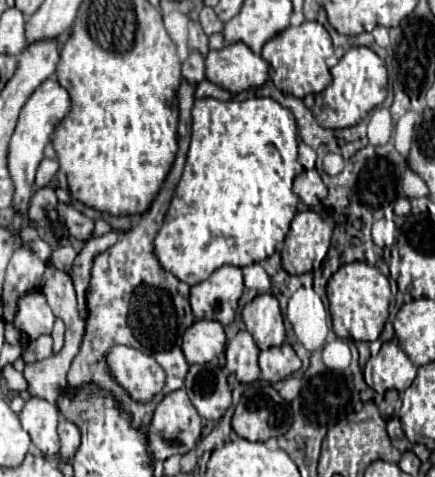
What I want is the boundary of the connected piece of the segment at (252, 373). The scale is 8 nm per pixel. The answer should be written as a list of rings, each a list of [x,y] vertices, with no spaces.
[[[239,331],[233,341],[227,343],[227,371],[241,383],[251,383],[259,377],[257,365],[259,347],[255,345],[249,331]]]

